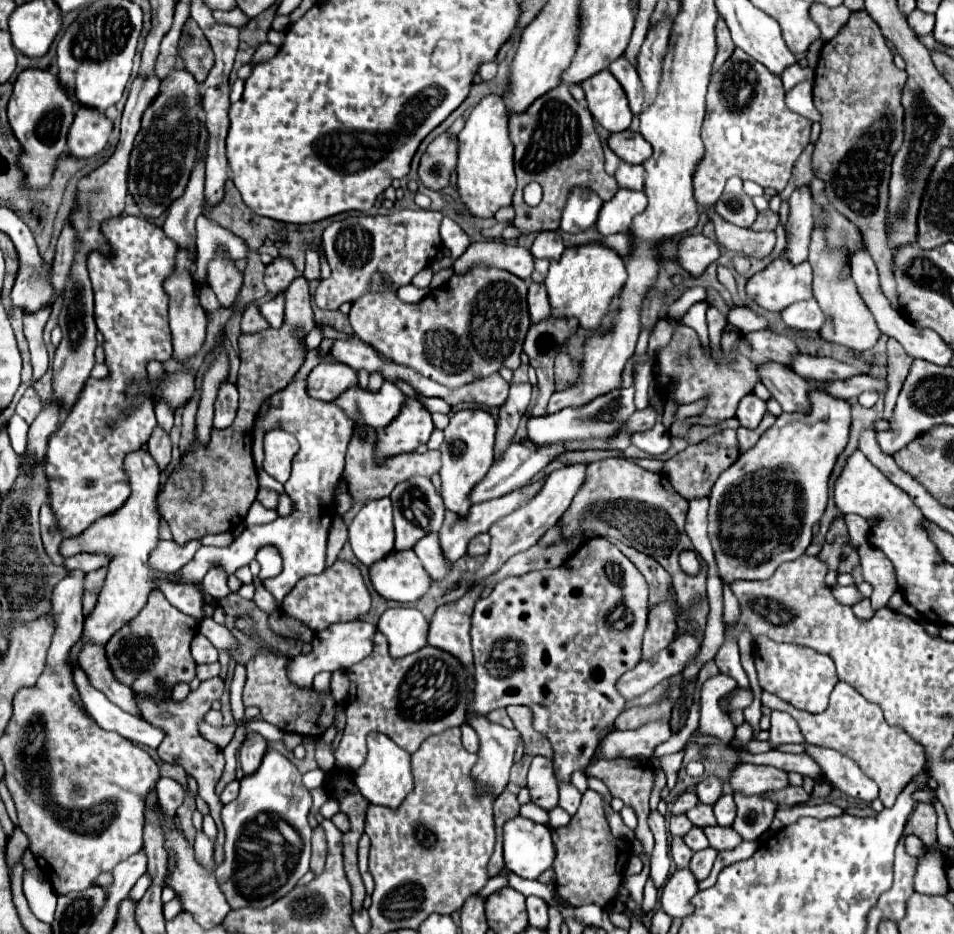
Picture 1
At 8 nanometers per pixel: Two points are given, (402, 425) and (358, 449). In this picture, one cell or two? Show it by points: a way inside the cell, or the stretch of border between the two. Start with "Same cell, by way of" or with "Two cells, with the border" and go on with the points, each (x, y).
Two cells, with the border (376, 431), (376, 442), (374, 443), (373, 448), (373, 458), (378, 465), (383, 465), (389, 458), (394, 458), (399, 454), (406, 454), (415, 451)

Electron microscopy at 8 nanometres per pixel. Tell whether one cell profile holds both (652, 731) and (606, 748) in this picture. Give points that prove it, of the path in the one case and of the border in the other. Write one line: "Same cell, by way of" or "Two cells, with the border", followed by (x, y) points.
Same cell, by way of (627, 738)

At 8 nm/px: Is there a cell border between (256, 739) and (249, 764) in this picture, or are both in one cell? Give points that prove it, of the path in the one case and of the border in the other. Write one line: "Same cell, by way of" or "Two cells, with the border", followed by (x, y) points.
Same cell, by way of (251, 752)

